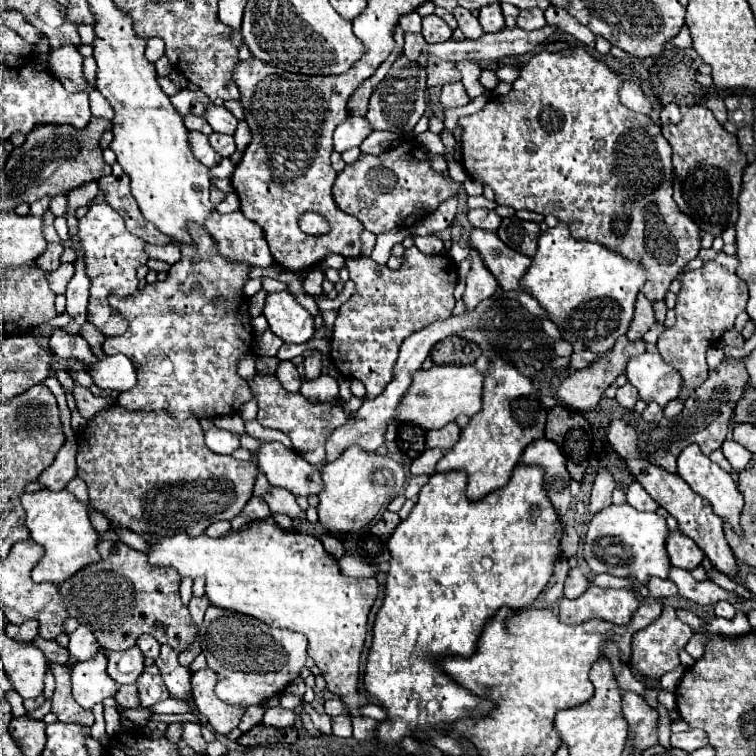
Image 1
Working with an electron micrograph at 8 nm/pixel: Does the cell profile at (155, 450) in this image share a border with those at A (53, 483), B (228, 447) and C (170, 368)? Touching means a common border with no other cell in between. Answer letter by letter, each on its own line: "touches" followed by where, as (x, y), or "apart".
A: touches (75, 458)
B: touches (212, 450)
C: touches (157, 410)

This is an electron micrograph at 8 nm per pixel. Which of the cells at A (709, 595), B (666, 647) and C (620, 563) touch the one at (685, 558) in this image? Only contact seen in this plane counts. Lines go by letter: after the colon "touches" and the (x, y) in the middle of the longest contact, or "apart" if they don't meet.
A: touches (680, 567)
B: apart
C: touches (665, 547)

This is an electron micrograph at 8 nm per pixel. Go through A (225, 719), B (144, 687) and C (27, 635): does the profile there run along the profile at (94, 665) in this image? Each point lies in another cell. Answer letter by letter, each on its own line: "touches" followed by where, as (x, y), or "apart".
A: apart
B: apart
C: apart

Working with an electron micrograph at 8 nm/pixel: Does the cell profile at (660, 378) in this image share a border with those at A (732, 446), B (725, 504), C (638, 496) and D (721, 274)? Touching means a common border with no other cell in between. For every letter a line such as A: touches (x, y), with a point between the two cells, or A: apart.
A: apart
B: apart
C: apart
D: touches (675, 369)

